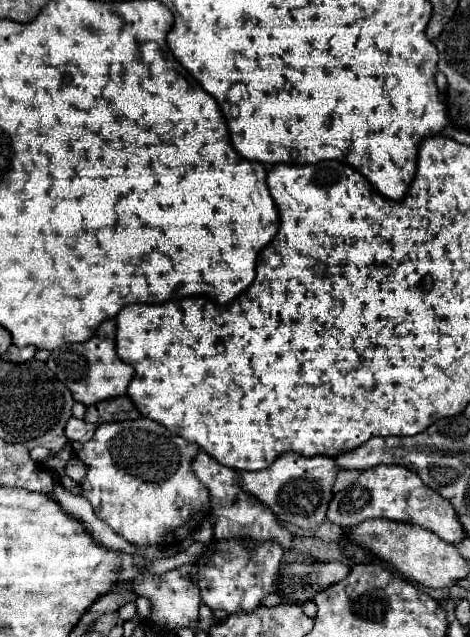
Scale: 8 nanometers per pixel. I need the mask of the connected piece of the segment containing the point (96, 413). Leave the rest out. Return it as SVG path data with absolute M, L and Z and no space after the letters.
M128 397L110 399L110 401L102 401L98 405L90 405L86 409L86 415L84 415L84 419L94 423L94 425L126 421L126 419L138 419L138 417L140 417L140 413Z

